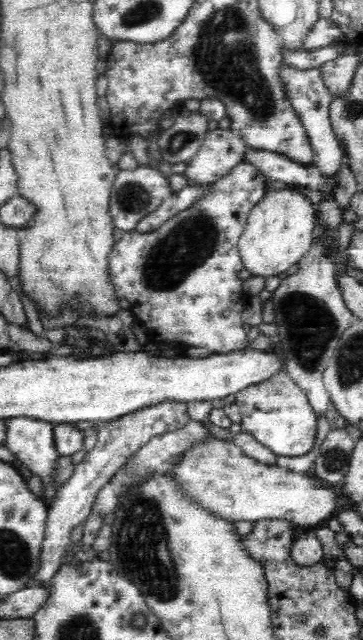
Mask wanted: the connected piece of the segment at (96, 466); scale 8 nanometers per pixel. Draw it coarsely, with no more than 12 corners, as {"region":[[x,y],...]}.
{"region":[[182,402],[104,423],[47,509],[38,571],[62,565],[70,531],[150,438],[190,421]]}

